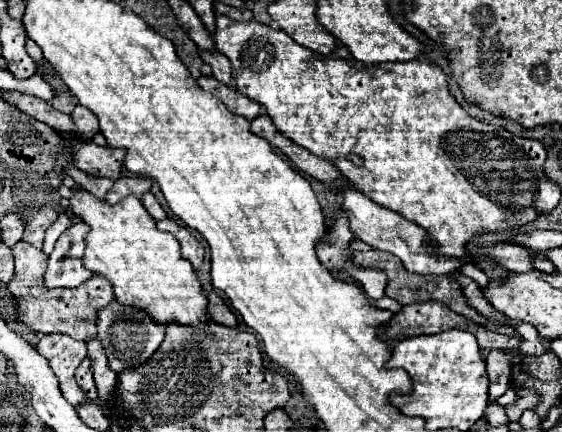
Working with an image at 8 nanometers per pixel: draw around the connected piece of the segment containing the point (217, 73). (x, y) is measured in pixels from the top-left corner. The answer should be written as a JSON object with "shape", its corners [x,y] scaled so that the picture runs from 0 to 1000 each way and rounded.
{"shape":[[[381,116],[381,120],[356,120],[356,130],[363,134],[363,144],[370,144],[377,153],[377,171],[384,185],[406,194],[409,204],[420,204],[416,181],[413,181],[413,148],[399,125]]]}

